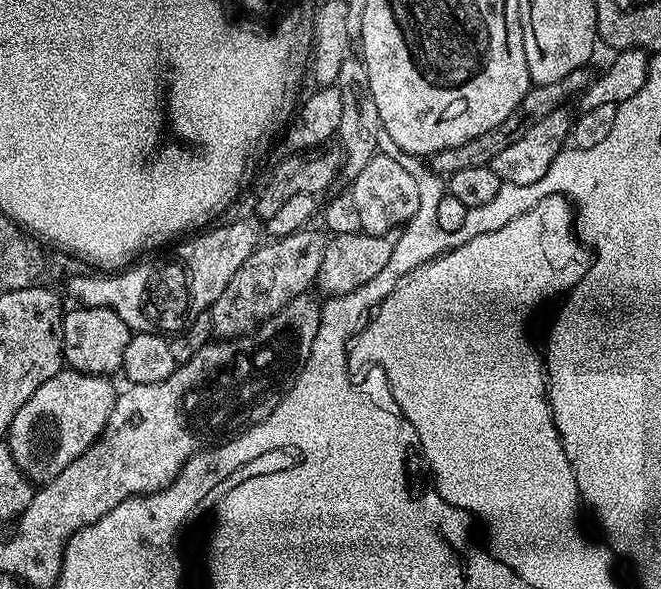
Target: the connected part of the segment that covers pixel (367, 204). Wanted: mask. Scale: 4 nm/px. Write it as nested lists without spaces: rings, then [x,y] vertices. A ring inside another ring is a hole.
[[[378,154],[370,158],[362,174],[358,174],[358,178],[351,181],[350,194],[362,218],[362,229],[372,236],[387,236],[395,233],[402,229],[408,220],[414,218],[414,214],[418,214],[422,189],[419,182],[412,177],[411,170],[403,164],[405,161],[400,160]]]

